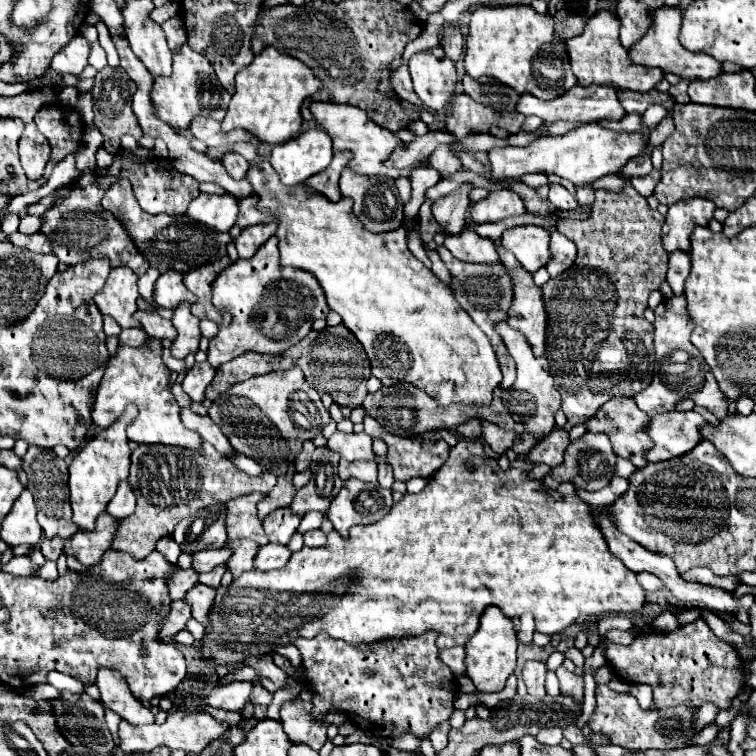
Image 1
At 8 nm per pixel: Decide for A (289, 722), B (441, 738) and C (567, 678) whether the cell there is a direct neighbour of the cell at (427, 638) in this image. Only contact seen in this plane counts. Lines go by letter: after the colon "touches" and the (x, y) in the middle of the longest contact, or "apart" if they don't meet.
A: touches (326, 712)
B: touches (435, 727)
C: apart

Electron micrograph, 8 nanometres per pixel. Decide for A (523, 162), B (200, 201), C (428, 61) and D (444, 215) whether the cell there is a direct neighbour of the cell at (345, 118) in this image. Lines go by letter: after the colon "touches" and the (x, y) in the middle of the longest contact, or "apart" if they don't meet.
A: apart
B: apart
C: apart
D: apart

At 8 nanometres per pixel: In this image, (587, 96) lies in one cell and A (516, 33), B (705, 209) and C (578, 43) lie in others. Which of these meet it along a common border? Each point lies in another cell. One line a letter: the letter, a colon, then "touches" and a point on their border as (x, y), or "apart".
A: touches (528, 92)
B: apart
C: touches (598, 84)

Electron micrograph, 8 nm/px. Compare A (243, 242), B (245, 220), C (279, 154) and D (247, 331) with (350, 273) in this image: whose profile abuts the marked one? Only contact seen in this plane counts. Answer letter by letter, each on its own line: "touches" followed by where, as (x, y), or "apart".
A: touches (276, 226)
B: touches (259, 209)
C: touches (279, 176)
D: touches (304, 270)

